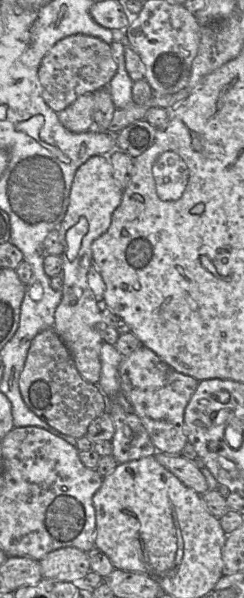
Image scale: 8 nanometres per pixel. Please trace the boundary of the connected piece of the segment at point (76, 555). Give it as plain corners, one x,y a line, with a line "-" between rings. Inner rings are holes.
75,547
56,549
39,562
43,578
60,582
80,580
91,571
87,552

